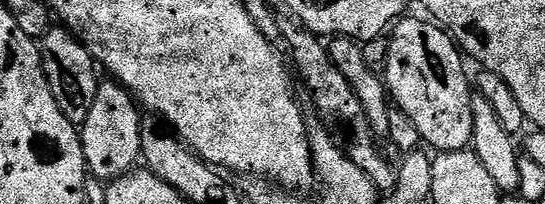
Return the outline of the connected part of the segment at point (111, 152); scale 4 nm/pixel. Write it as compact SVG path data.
M105 78L98 83L95 102L91 102L91 111L87 113L87 122L79 125L88 175L102 182L112 182L121 176L128 176L138 167L142 159L141 115L142 109L133 93L116 80Z

